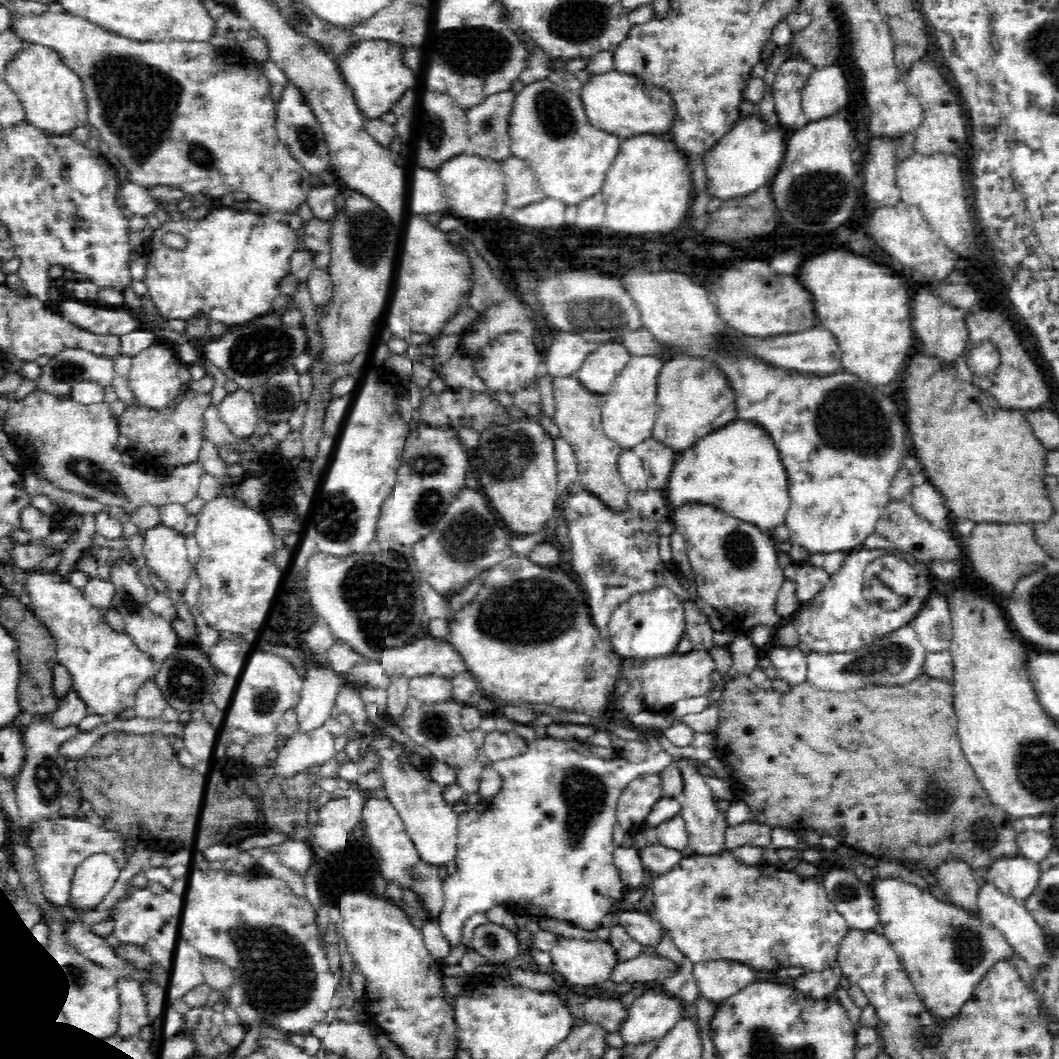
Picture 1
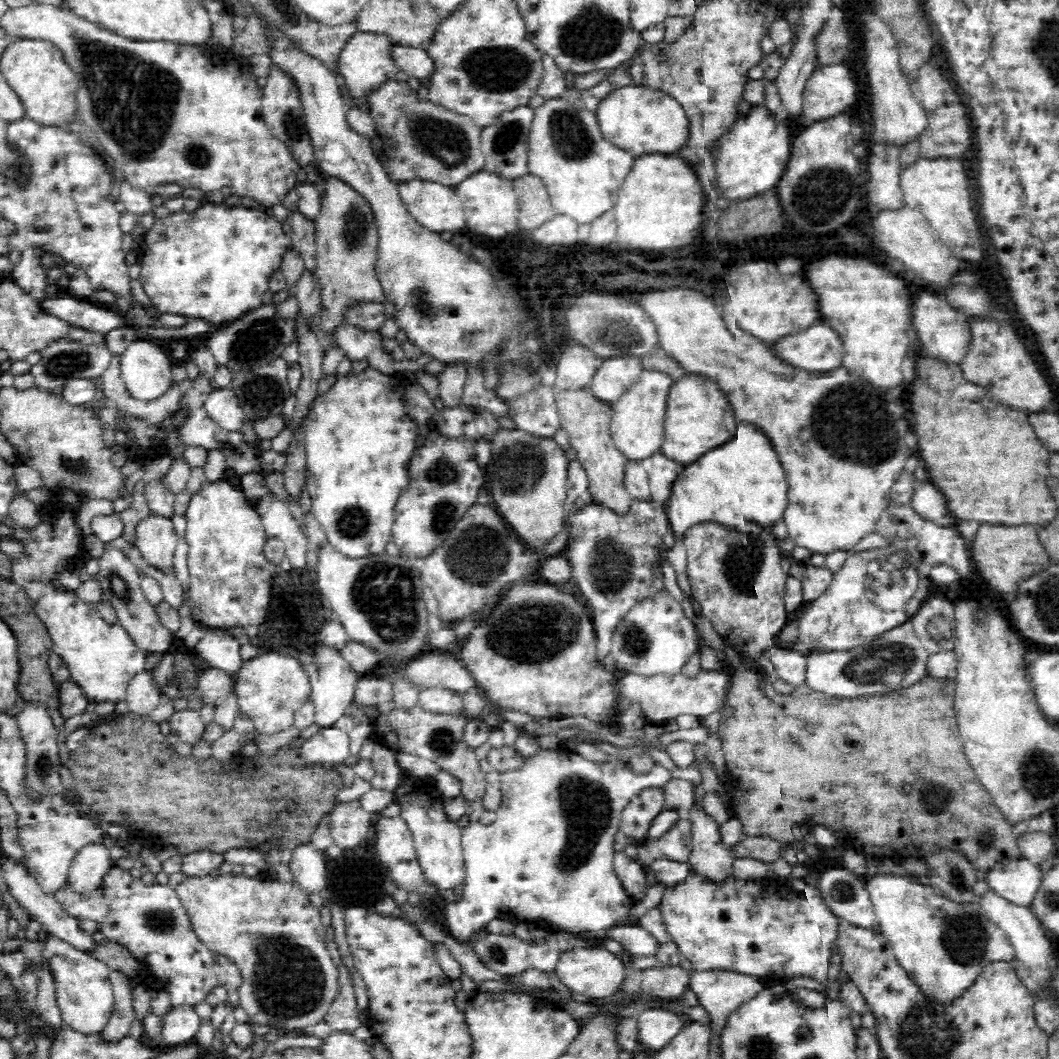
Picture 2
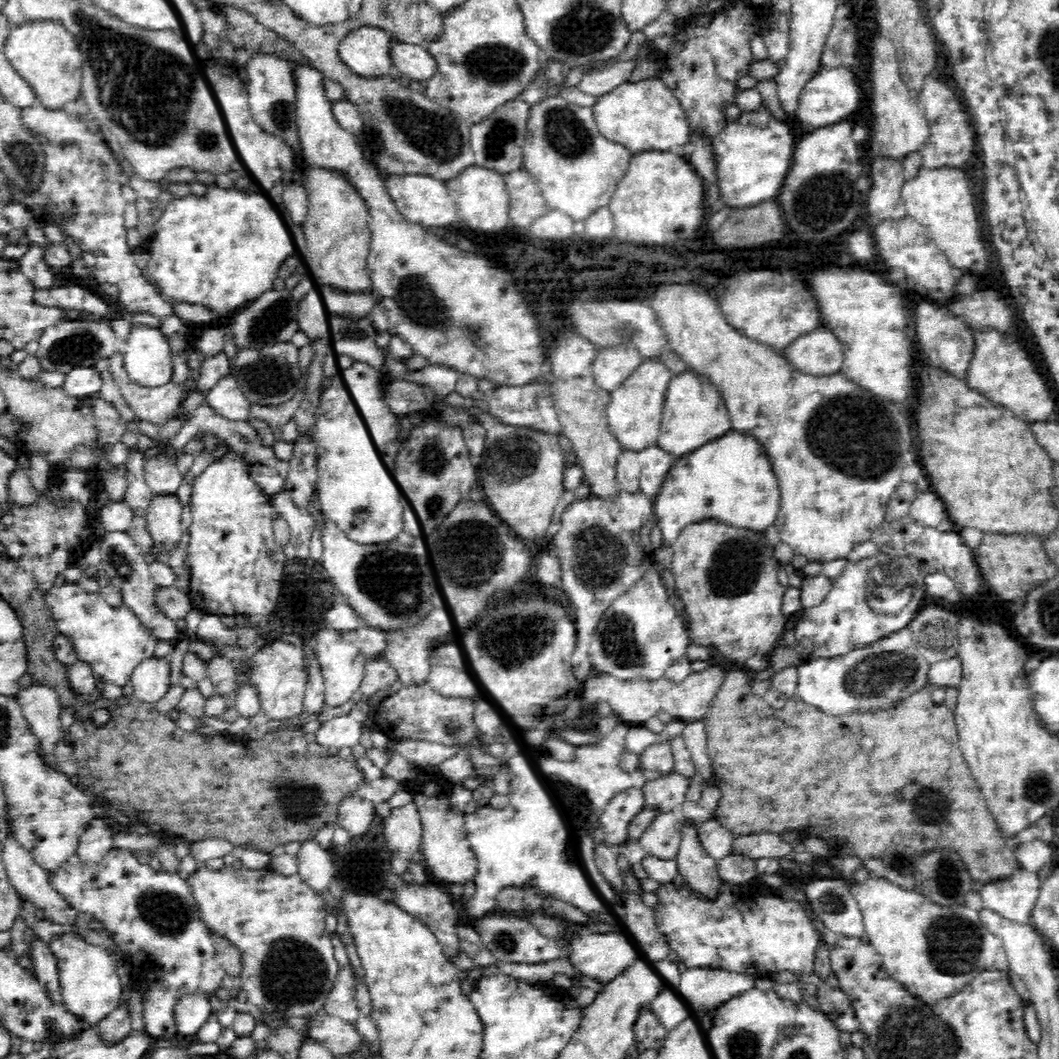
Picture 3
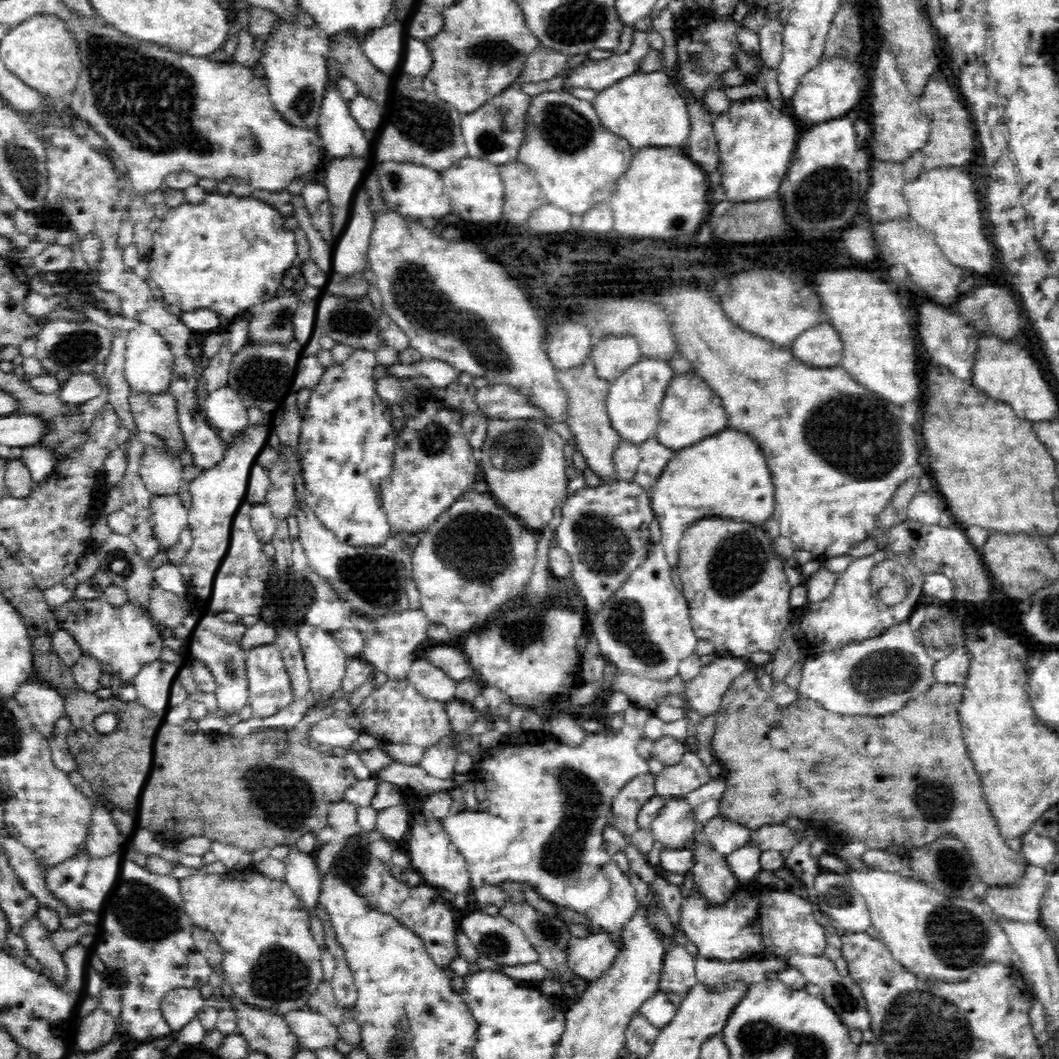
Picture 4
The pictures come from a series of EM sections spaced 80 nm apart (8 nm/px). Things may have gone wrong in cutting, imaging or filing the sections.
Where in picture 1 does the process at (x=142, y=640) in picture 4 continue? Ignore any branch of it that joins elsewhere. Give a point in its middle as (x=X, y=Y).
(x=107, y=666)

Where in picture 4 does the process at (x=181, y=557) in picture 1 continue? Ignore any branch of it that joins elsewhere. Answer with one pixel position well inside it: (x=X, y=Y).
(x=168, y=516)

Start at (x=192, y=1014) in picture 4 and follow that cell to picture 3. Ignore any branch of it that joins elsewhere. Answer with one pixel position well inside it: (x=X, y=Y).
(x=193, y=1009)

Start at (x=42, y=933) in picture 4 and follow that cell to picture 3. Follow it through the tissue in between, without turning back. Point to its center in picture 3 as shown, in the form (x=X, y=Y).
(x=46, y=970)

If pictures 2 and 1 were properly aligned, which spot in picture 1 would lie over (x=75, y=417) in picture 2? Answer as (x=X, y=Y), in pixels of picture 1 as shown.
(x=81, y=419)

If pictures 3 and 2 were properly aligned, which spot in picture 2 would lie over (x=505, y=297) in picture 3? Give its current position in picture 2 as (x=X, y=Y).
(x=511, y=302)

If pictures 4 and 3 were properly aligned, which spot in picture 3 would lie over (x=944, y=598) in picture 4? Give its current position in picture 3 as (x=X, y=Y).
(x=944, y=600)

